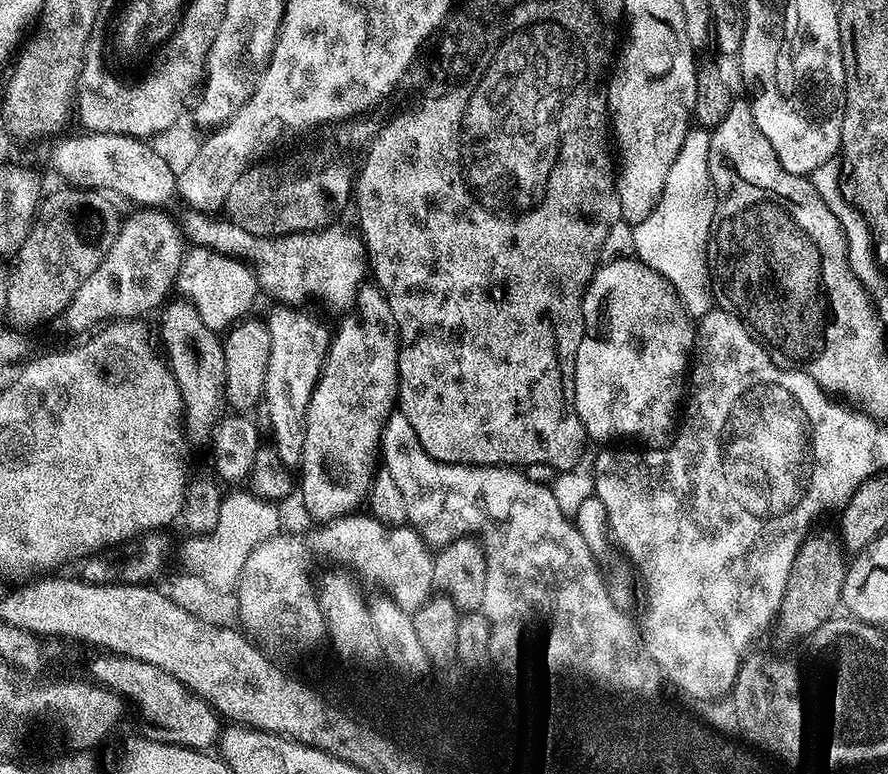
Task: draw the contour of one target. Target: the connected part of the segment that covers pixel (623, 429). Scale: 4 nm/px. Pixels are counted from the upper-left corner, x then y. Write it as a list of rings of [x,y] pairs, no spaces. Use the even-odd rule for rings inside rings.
[[[612,260],[601,263],[592,280],[588,283],[588,289],[584,292],[584,301],[580,307],[580,313],[584,319],[584,333],[578,342],[578,354],[574,366],[574,398],[576,413],[580,419],[580,425],[584,428],[584,435],[592,440],[616,440],[626,438],[628,440],[644,440],[643,447],[648,450],[661,450],[672,442],[674,425],[678,420],[678,409],[682,404],[682,397],[686,392],[686,373],[690,368],[690,357],[696,346],[696,329],[693,317],[689,316],[680,300],[680,295],[674,290],[674,286],[662,274],[658,274],[650,266],[646,266],[640,260]]]

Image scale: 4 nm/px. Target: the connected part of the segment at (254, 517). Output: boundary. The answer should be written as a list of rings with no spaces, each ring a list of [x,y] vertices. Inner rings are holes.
[[[249,491],[228,493],[219,504],[218,522],[213,532],[188,541],[188,562],[191,569],[201,570],[204,580],[211,587],[225,592],[235,591],[246,552],[254,542],[263,542],[279,533],[280,514],[269,501],[254,497]]]

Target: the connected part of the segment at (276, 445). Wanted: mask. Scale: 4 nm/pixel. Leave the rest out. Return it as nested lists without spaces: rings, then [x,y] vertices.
[[[276,306],[266,316],[270,334],[270,358],[266,366],[262,408],[268,411],[268,424],[272,427],[271,447],[277,459],[285,466],[299,465],[304,441],[304,419],[310,398],[316,389],[324,357],[328,355],[330,332],[296,306]]]

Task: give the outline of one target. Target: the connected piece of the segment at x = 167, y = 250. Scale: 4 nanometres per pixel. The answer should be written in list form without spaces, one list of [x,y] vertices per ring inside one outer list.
[[[143,207],[135,209],[134,214],[127,216],[121,223],[121,228],[111,243],[110,250],[103,256],[101,262],[84,278],[81,286],[75,291],[74,298],[65,308],[60,317],[60,323],[72,332],[87,333],[104,323],[123,319],[139,319],[146,312],[159,309],[169,297],[169,290],[175,285],[177,272],[181,266],[186,251],[186,240],[177,222],[165,209],[155,207]]]

